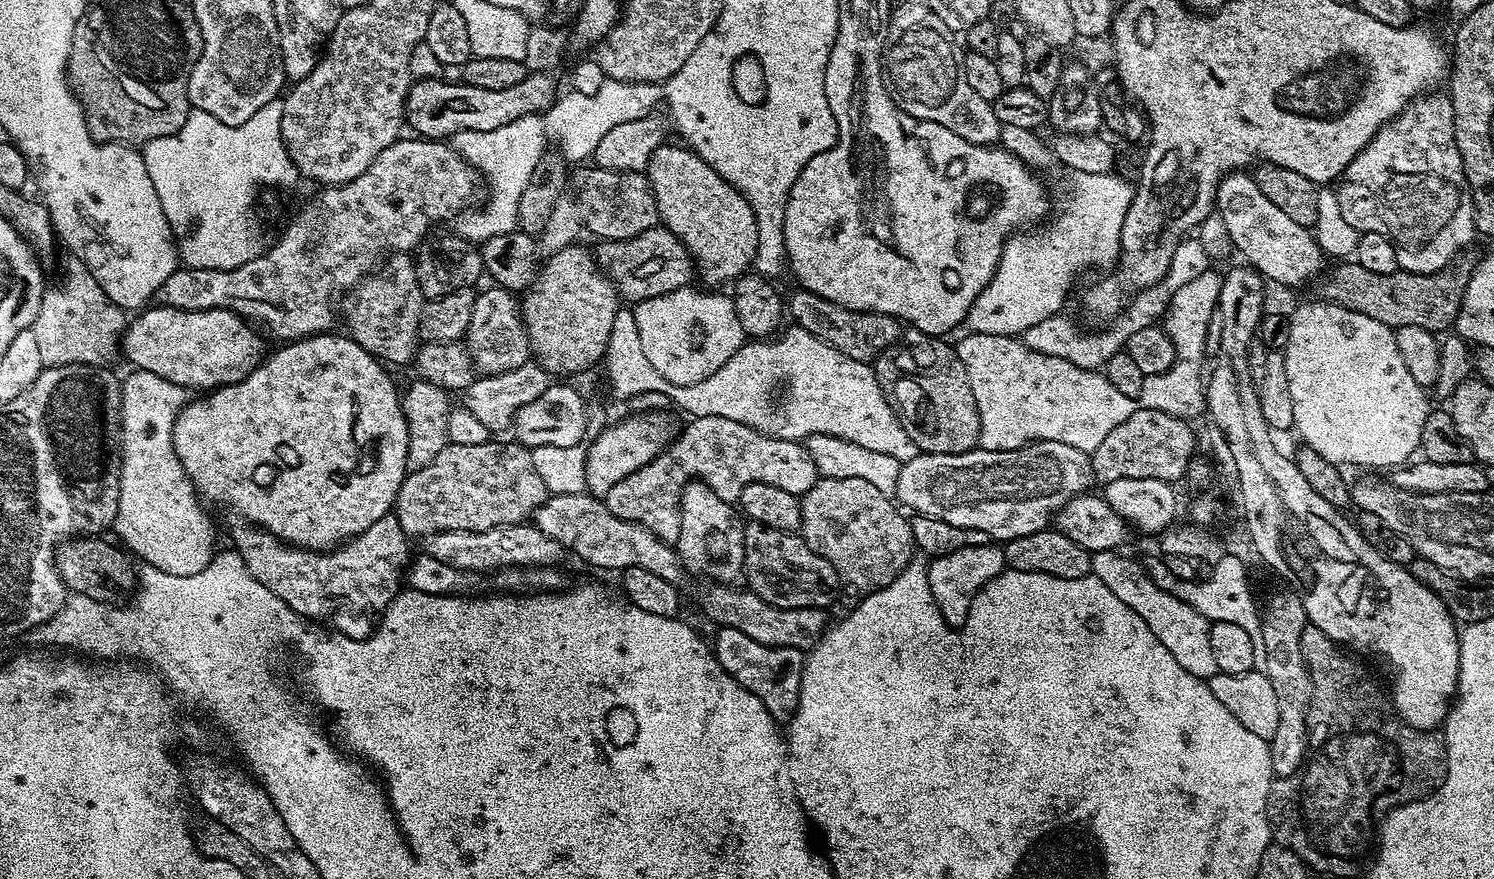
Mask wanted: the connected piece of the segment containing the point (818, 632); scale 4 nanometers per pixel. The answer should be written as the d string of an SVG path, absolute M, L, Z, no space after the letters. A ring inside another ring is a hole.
M712 582L707 587L700 596L700 608L713 620L713 625L742 630L742 634L748 635L754 642L808 650L826 631L826 612L823 608L779 608L770 606L770 602L758 598L758 594L744 586Z

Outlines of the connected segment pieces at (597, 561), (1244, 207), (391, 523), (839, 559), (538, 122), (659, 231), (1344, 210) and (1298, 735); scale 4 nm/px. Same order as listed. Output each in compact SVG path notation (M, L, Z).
M587 491L578 494L549 495L544 505L534 513L534 525L542 534L554 538L554 542L558 542L561 549L568 550L568 548L572 548L573 554L578 559L585 560L592 568L617 568L617 570L623 570L628 567L642 567L644 570L648 570L658 578L662 578L675 586L680 584L680 579L685 579L686 573L673 545L662 542L656 534L646 530L641 524L631 524L626 522L624 518L618 518L614 514L610 514L610 510L601 497L591 495Z
M1247 171L1229 172L1221 180L1216 191L1214 205L1215 215L1225 223L1226 232L1231 240L1231 247L1245 256L1264 280L1282 282L1292 289L1299 289L1299 284L1307 280L1315 281L1325 271L1324 252L1313 233L1307 228L1298 226L1279 206L1274 206L1262 190L1252 181Z
M395 514L378 518L378 522L362 530L362 534L331 550L319 552L294 548L287 540L281 540L254 524L244 522L241 525L232 532L231 547L240 555L248 573L258 578L270 594L278 594L278 598L294 609L297 616L317 616L320 620L329 620L351 640L361 639L365 632L363 622L352 620L348 612L383 613L401 591L410 563L410 540Z
M825 476L817 479L816 484L804 493L800 509L802 522L799 535L803 536L806 546L810 546L814 554L826 558L826 562L834 566L845 589L853 588L854 591L860 592L859 594L867 594L890 586L890 582L894 582L894 578L898 578L898 574L902 574L902 570L906 570L914 559L912 525L909 517L897 507L889 493L878 490L878 486L865 482L863 478Z
M539 115L523 116L514 122L506 122L506 126L498 126L498 130L458 132L451 137L450 143L459 156L480 173L483 183L492 187L484 212L468 210L455 217L455 235L471 242L483 242L498 238L498 234L517 231L518 202L522 198L522 190L526 190L530 174L534 174L534 166L538 166L546 151L543 119Z
M657 226L650 230L642 230L642 234L634 238L601 240L595 246L597 247L594 248L596 264L616 285L616 295L621 301L638 305L643 300L653 300L662 294L670 294L679 288L689 287L693 283L692 255L669 228Z
M1425 94L1412 101L1400 115L1383 124L1378 130L1378 134L1374 134L1371 142L1364 147L1361 152L1354 158L1354 162L1350 162L1350 166L1346 166L1346 170L1341 174L1336 188L1336 208L1340 211L1340 216L1345 220L1348 228L1353 228L1362 232L1373 232L1374 234L1386 234L1386 238L1390 238L1394 242L1396 251L1400 253L1400 268L1405 272L1437 272L1442 270L1453 260L1461 255L1460 252L1472 239L1477 239L1476 231L1476 211L1474 210L1474 202L1472 201L1472 191L1468 185L1468 179L1464 173L1464 163L1462 162L1462 154L1456 145L1454 138L1454 106L1452 105L1451 95L1436 96L1440 94Z
M1295 591L1276 592L1268 601L1263 601L1260 612L1260 633L1262 642L1259 647L1262 649L1262 656L1268 659L1268 665L1263 665L1262 671L1270 678L1274 685L1274 691L1278 698L1278 731L1268 745L1270 758L1272 759L1272 771L1277 777L1292 776L1304 762L1308 754L1308 707L1312 697L1312 676L1308 672L1308 666L1302 658L1302 630L1308 625L1308 615L1304 604Z

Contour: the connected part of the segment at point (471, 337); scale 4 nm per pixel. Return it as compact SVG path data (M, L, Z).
M491 287L477 295L466 337L466 347L472 355L472 363L486 376L506 374L506 370L518 370L518 366L529 363L533 355L524 325L521 301L507 288Z

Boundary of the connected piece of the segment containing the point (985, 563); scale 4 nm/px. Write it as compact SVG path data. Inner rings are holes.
M989 542L986 546L966 546L954 554L942 554L927 565L928 592L934 594L936 611L953 630L966 622L974 598L990 581L1005 571L1003 547Z

